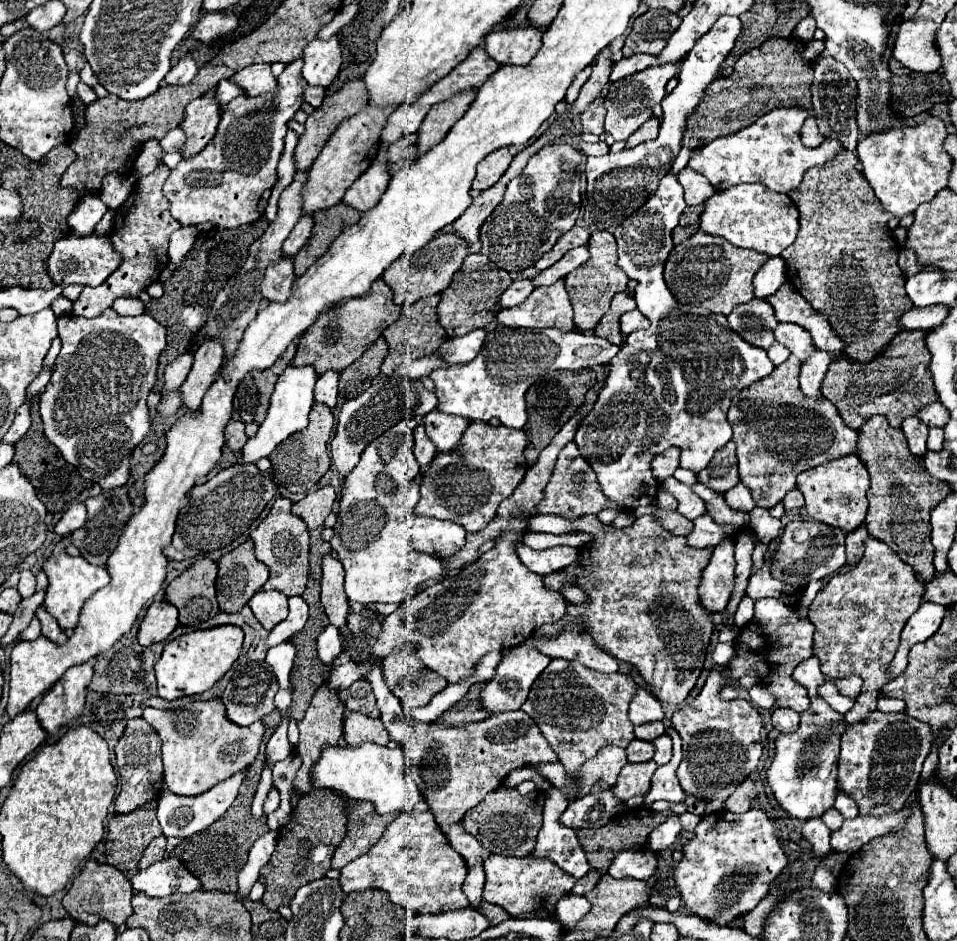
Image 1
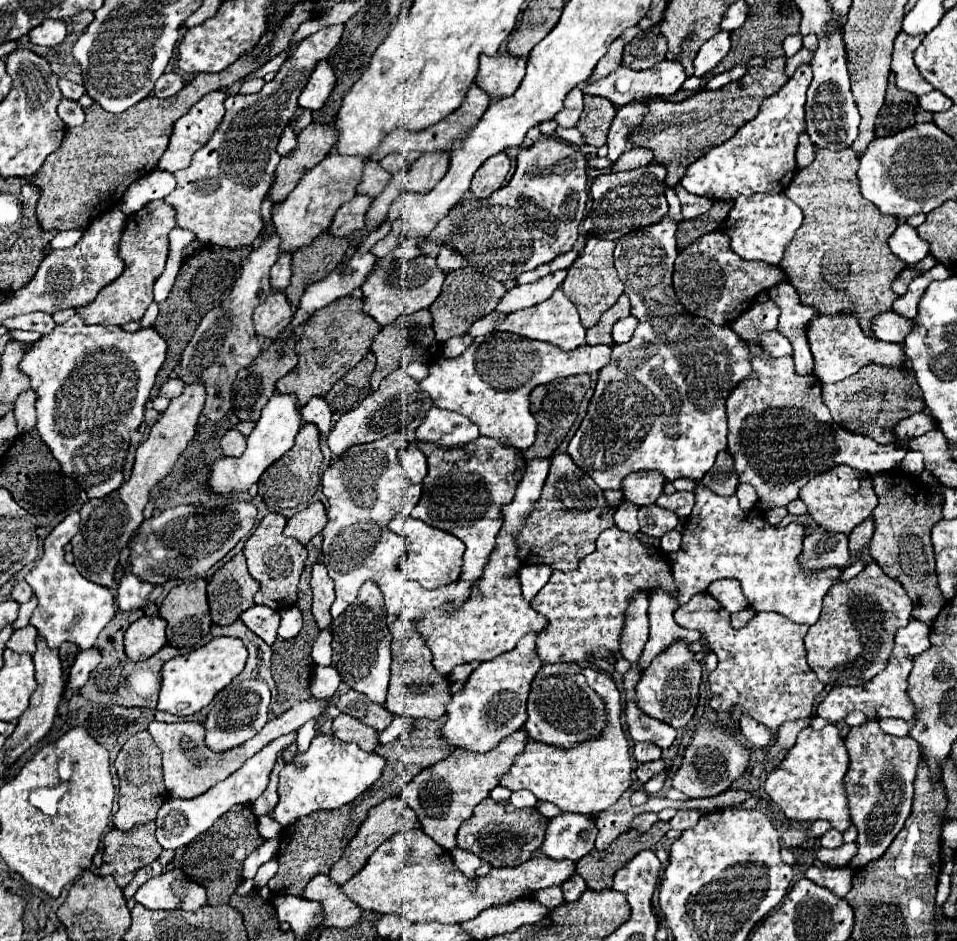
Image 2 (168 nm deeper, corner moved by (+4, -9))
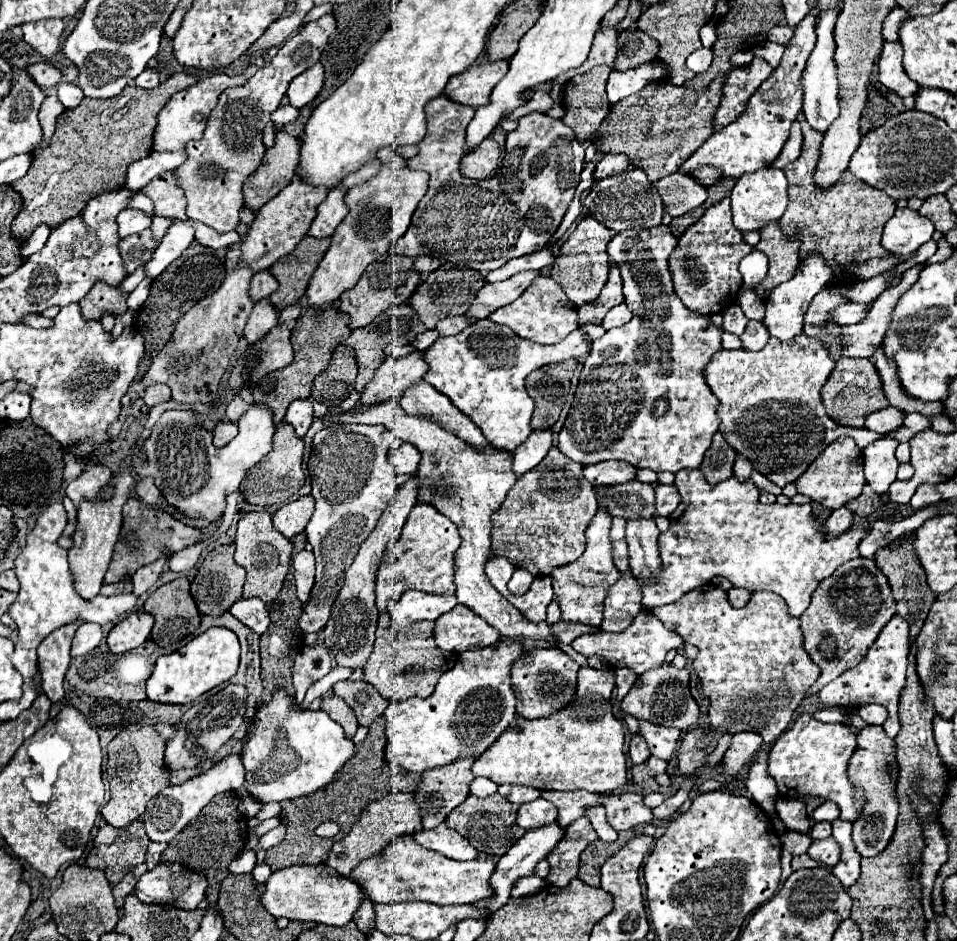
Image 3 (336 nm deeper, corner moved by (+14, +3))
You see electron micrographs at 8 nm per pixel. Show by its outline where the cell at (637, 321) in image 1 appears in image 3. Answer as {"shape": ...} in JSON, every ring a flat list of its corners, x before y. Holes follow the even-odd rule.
{"shape":[[618,304,618,306,614,306,608,314,606,314,606,318,602,320,602,326,606,328,606,330,610,330,610,328,616,328,616,326,624,326,626,322,630,322,632,320,632,312,628,310,628,306,626,304]]}

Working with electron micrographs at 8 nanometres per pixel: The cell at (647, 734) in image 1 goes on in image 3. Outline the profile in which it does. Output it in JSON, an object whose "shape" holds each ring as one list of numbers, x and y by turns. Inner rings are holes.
{"shape":[[632,736,630,752,628,754,630,754,632,764,644,764,650,758,650,750,648,750,648,746,646,746,642,736]]}

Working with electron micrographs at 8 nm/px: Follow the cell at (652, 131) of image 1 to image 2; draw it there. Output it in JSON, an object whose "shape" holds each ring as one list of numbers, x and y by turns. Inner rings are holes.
{"shape":[[632,146,628,152,624,152,612,166,612,172,620,172,620,170,632,170,632,168,640,168,646,166,648,162,654,160,654,154,648,154,648,148,642,146]]}

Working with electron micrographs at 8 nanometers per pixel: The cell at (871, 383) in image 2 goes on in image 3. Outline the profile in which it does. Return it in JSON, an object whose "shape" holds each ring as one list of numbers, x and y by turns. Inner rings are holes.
{"shape":[[840,358,828,382,822,388,822,402,826,406,826,414,838,422,840,426,862,428,864,420,870,412,882,410,888,406,888,400,882,392,882,382,876,366,866,358]]}

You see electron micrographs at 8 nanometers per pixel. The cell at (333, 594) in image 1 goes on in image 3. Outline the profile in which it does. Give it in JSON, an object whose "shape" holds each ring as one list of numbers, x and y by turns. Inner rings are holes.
{"shape":[[298,552,292,560,294,578,296,578,296,596,300,602,308,602,310,590,314,586,314,554,312,552]]}

